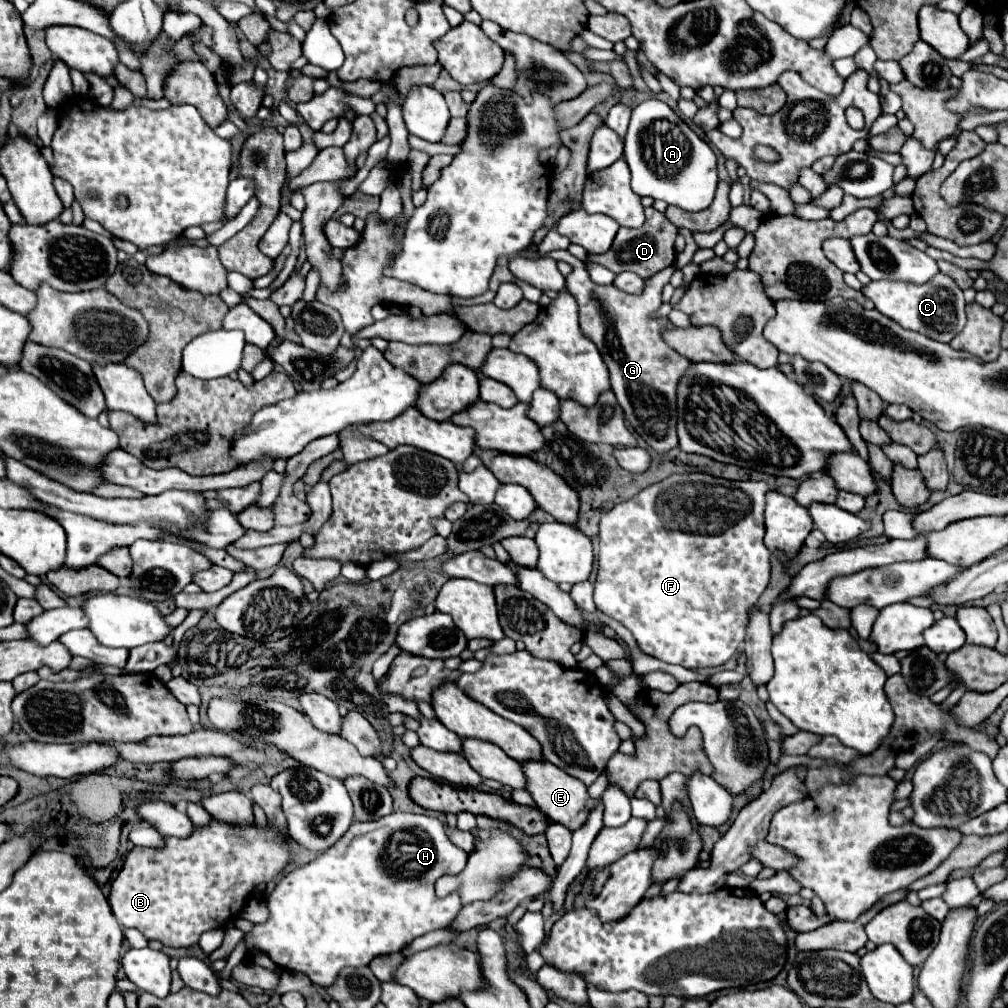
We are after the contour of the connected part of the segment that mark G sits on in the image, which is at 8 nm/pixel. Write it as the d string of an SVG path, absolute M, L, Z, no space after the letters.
M585 264L583 270L573 270L567 276L567 290L579 304L581 332L601 352L601 358L611 374L613 394L619 398L619 406L623 408L625 418L655 452L669 452L679 442L675 434L675 422L677 422L675 390L679 378L683 378L687 366L691 366L687 358L675 354L663 342L663 328L667 326L671 330L673 328L671 320L653 316L663 304L661 290L671 280L673 270L675 268L671 266L647 278L643 294L627 294L617 290L613 284L609 286L593 284L585 270Z

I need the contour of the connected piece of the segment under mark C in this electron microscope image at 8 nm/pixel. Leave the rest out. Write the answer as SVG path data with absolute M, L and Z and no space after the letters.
M945 272L935 274L935 278L931 278L931 282L925 282L923 286L915 286L913 282L869 282L861 288L861 292L873 300L875 308L881 314L889 316L903 328L921 332L937 342L951 342L951 338L965 326L963 290Z

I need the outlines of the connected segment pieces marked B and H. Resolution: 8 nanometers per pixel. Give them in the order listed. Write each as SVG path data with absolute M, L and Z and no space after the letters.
M211 818L207 826L197 826L187 838L165 836L161 848L131 848L125 856L123 868L111 884L109 906L121 926L137 928L147 940L159 940L163 946L171 948L195 946L203 932L227 928L233 920L237 920L255 888L275 880L291 858L293 852L289 848L289 838L281 836L271 824L265 828L259 828L257 824L243 824L241 828L241 824L229 826Z
M391 812L379 820L373 820L373 822L353 822L349 826L349 830L339 838L339 842L335 842L335 846L331 846L329 850L325 850L319 858L315 858L313 862L289 872L275 888L273 892L267 896L267 906L271 910L269 914L269 920L265 924L259 924L255 926L255 930L245 936L247 940L247 950L251 952L251 948L255 950L263 950L277 966L285 968L285 970L291 970L291 972L301 972L305 976L311 978L313 984L317 986L331 986L335 982L335 978L339 976L339 970L347 968L347 966L353 966L353 968L359 968L359 966L367 966L373 958L377 956L383 956L383 954L393 954L393 952L399 952L403 950L405 946L409 946L417 936L423 936L431 930L439 930L439 928L447 928L455 916L459 914L461 910L461 902L459 902L459 896L453 894L453 896L447 896L447 898L437 898L435 896L435 880L443 874L459 874L463 868L465 868L465 862L467 862L467 854L463 850L459 850L455 844L451 844L451 840L447 838L447 832L445 832L445 824L437 818L431 818L431 816L425 816L425 814L407 814L407 812Z

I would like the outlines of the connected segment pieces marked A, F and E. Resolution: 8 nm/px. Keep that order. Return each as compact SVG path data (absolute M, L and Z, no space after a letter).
M649 98L633 108L629 130L625 134L625 154L631 168L631 188L639 196L665 200L683 210L705 210L717 188L717 158L711 146L701 140L669 104Z
M691 472L691 474L673 474L665 478L659 484L647 486L641 490L635 498L617 504L611 508L607 514L601 518L601 532L599 532L599 558L597 558L597 578L595 578L595 604L597 608L607 614L609 618L621 622L631 634L635 636L639 648L655 656L657 660L669 662L669 664L679 664L683 668L699 670L699 668L713 668L725 664L741 646L745 638L745 624L747 624L747 614L751 606L759 600L761 592L769 584L769 574L771 574L771 552L767 550L763 536L765 536L765 526L763 526L763 508L765 508L765 492L771 490L767 482L741 482L741 480L725 480L725 478L715 478L705 472Z
M525 762L523 772L527 776L527 792L533 796L537 808L549 816L553 822L563 824L571 832L577 830L589 816L589 812L599 804L599 800L591 798L587 792L587 786L579 782L579 778L571 778L569 774L563 774L563 770L551 766L551 762Z

